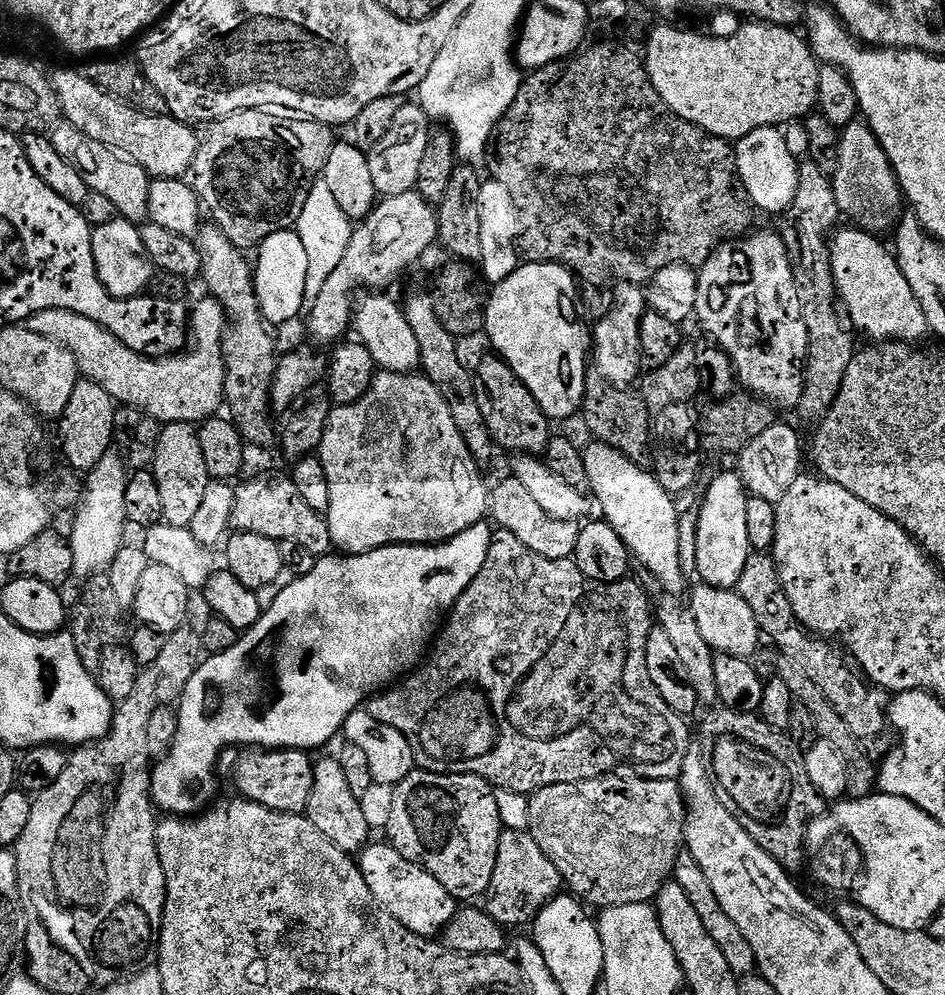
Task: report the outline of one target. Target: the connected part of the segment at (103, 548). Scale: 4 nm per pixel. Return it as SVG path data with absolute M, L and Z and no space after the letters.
M113 450L107 452L87 473L88 493L83 493L82 501L78 509L80 513L72 524L70 531L70 543L74 554L74 566L72 575L80 582L86 582L92 576L101 575L105 570L111 568L114 558L125 547L124 528L126 529L126 482L130 475L123 458L119 452Z

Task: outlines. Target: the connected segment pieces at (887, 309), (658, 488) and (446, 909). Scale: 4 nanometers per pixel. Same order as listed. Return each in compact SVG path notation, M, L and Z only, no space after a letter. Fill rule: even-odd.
M855 226L841 227L831 237L832 273L836 283L836 295L851 327L857 333L869 336L872 342L913 342L929 335L926 314L922 314L922 306L918 306L918 298L914 298L914 290L910 290L910 282L906 282L906 274L902 274L899 262L896 261L893 249L883 244L879 235L865 232Z
M592 442L592 445L589 448L585 447L583 449L584 461L586 462L586 474L588 475L588 486L591 492L591 495L594 497L596 495L596 500L600 503L600 508L604 513L602 513L603 519L606 521L613 530L619 534L622 538L622 542L626 542L626 546L628 547L629 553L634 557L635 563L636 560L641 564L642 567L645 568L646 571L649 572L650 575L653 576L654 579L657 580L658 583L664 587L663 591L668 594L680 594L683 593L684 584L686 584L686 578L682 574L682 566L678 560L678 522L680 521L680 512L678 511L678 507L676 508L676 504L674 501L673 493L667 492L667 490L656 481L655 475L651 471L647 472L647 467L641 466L639 464L634 463L630 458L626 458L626 454L622 454L618 450L614 450L614 446L610 446L609 444L601 444L599 442Z
M369 843L359 853L358 863L362 878L366 878L366 886L370 886L370 894L374 894L376 901L414 934L439 937L456 916L458 902L446 890L446 886L442 886L442 882L438 882L438 878L430 875L425 868L402 858L402 854L398 854L391 844Z

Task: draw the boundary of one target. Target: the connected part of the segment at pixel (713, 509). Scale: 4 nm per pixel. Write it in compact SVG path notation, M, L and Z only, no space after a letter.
M735 471L724 472L712 480L704 505L698 508L698 570L696 576L715 588L735 589L750 555L746 534L746 506L750 493Z

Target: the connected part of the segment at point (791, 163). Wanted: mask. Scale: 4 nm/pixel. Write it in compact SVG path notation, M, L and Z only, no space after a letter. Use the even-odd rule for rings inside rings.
M779 127L759 128L750 134L743 136L741 140L735 141L736 165L738 174L748 191L748 198L757 209L764 212L776 212L782 214L794 202L794 194L798 194L798 174L800 173L800 164L796 156L792 153L792 148L788 145L788 140L783 136Z

